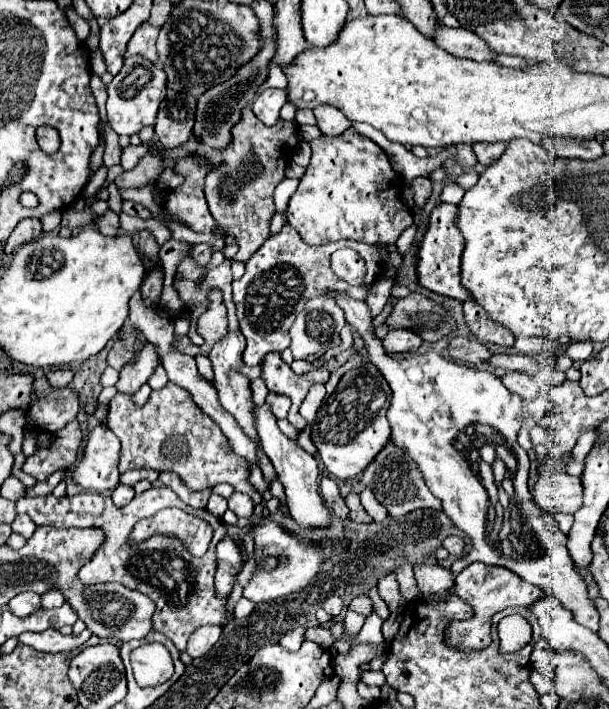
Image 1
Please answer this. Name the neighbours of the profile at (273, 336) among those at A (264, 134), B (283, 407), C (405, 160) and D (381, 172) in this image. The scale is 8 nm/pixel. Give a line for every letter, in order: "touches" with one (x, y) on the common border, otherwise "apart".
A: touches (259, 248)
B: apart
C: apart
D: touches (329, 242)

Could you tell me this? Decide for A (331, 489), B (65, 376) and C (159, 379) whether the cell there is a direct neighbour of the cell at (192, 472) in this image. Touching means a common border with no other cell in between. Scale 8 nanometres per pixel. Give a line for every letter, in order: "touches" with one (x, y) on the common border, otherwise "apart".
A: apart
B: apart
C: touches (162, 387)

